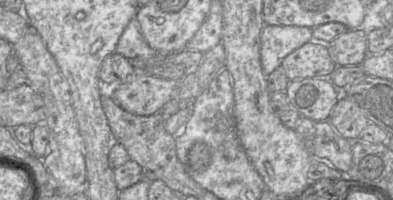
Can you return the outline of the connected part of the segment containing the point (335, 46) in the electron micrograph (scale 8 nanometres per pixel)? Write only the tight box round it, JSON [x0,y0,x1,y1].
[328,30,367,66]

